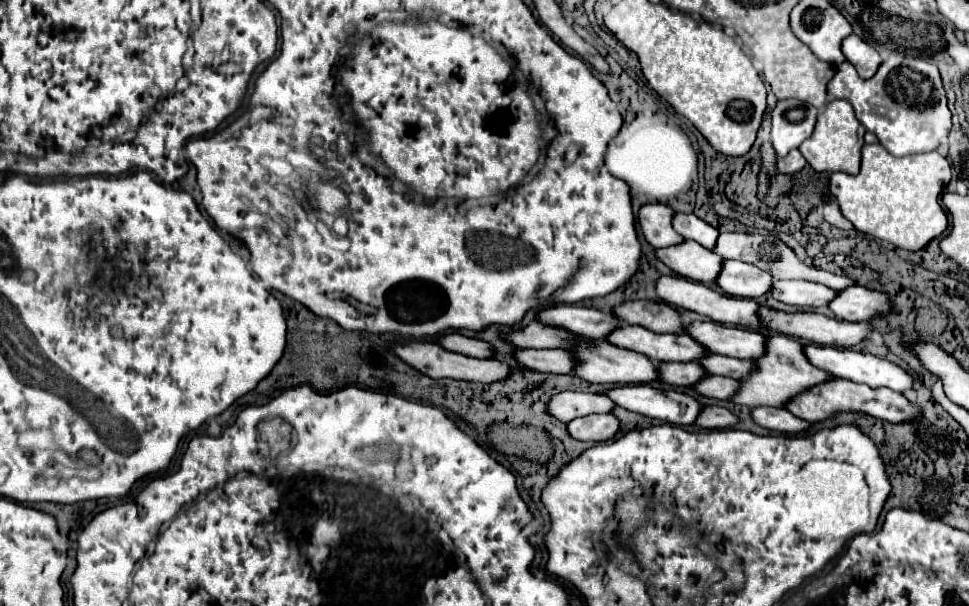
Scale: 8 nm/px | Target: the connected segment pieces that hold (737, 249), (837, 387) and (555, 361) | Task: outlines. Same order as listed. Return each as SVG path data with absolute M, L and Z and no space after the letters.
M720 233L718 241L716 241L716 247L712 251L716 251L716 255L720 255L724 259L738 259L738 261L744 261L744 263L752 263L752 265L764 269L766 273L770 273L774 279L806 279L806 281L822 283L822 285L826 285L830 289L836 289L836 291L840 291L840 289L844 289L848 285L854 285L854 281L848 279L848 277L842 277L842 275L836 275L836 273L830 273L830 271L822 271L822 269L804 265L802 261L798 261L794 251L786 243L782 243L780 239L776 239L772 235Z
M832 379L832 381L824 381L824 385L814 385L812 389L806 389L804 393L798 393L792 401L788 401L788 405L784 405L790 413L794 413L796 417L814 423L814 421L822 421L834 413L840 411L858 411L858 413L866 413L872 417L878 417L882 421L890 421L890 423L902 423L902 421L910 421L918 417L918 409L914 403L910 403L902 393L896 393L892 389L872 389L868 385L862 383L854 383L850 379Z
M516 349L514 359L532 371L572 373L574 359L562 349Z

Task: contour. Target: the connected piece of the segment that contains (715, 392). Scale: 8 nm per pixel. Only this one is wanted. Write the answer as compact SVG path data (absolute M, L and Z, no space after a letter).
M704 375L696 385L692 385L692 389L702 395L702 397L712 397L712 399L730 399L736 389L738 383L730 377L720 377L720 375Z

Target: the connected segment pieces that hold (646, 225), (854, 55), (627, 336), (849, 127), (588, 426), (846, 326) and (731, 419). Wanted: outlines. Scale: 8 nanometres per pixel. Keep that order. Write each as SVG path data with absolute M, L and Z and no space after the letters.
M648 203L638 209L640 229L652 247L670 247L684 241L672 227L672 213L674 211L662 203Z
M848 35L842 41L842 53L856 67L860 77L864 77L864 79L870 79L882 63L876 49L872 49L868 43L864 43L858 35Z
M620 325L608 337L608 343L624 349L632 349L636 353L644 353L652 361L674 361L674 359L660 359L660 357L678 357L686 361L696 361L708 351L702 345L696 345L692 337L686 333L654 333L638 325Z
M832 99L820 113L816 121L816 129L810 139L800 145L800 153L808 161L808 165L818 173L844 172L856 175L860 169L860 149L864 145L866 129L858 123L852 105L846 99Z
M612 413L584 415L566 423L568 433L578 441L608 441L618 431L618 419Z
M760 305L760 319L764 319L766 331L776 329L792 329L778 331L790 337L800 337L818 345L834 345L834 347L852 347L870 335L870 327L866 323L846 323L840 319L832 319L820 313L784 313L778 309L770 309Z
M708 405L708 407L702 407L694 425L702 427L702 429L724 429L724 427L732 427L736 425L738 419L724 407L714 407L714 405Z

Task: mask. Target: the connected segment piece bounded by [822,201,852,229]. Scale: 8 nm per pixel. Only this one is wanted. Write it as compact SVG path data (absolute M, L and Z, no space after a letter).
M828 201L822 209L824 209L824 219L828 223L832 223L834 227L840 227L840 229L852 229L852 223L846 217L842 217L838 203Z

